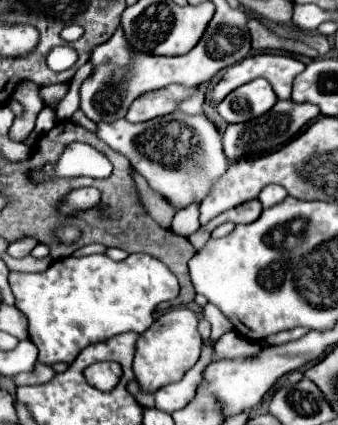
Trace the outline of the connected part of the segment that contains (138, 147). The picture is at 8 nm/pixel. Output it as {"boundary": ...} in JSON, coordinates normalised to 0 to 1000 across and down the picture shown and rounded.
{"boundary":[[[518,261],[488,275],[459,275],[429,289],[382,289],[352,280],[334,289],[287,289],[287,322],[334,355],[370,365],[393,398],[417,407],[441,435],[494,464],[524,492],[618,459],[630,426],[666,407],[672,369],[654,346],[654,318],[607,271],[553,271]]]}

